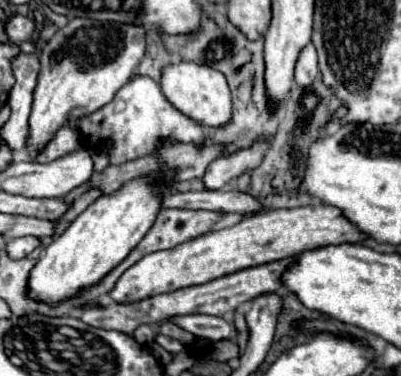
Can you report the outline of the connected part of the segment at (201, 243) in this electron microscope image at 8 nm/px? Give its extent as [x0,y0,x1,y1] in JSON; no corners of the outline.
[110,203,368,303]

